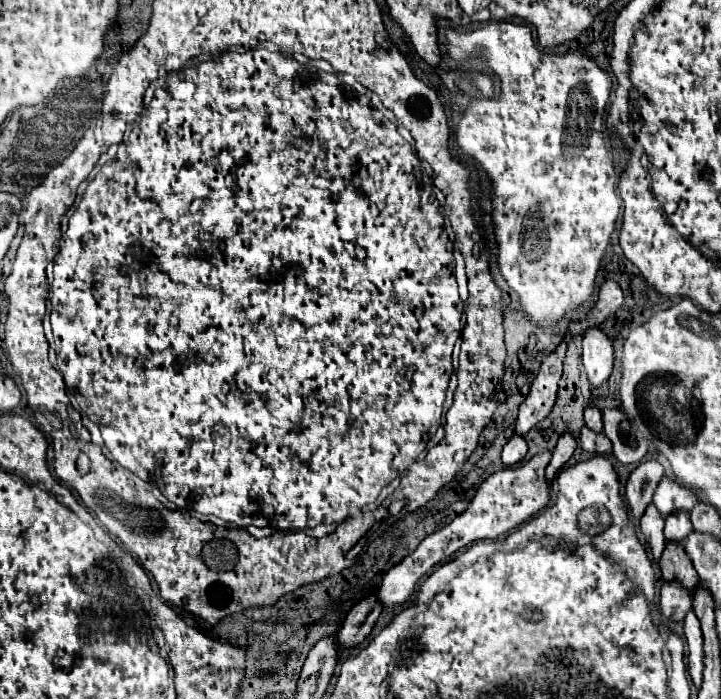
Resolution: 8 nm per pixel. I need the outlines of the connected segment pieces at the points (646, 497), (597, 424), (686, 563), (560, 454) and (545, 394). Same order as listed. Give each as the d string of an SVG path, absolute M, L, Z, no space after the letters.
M657 460L643 462L631 472L629 482L625 486L625 496L635 518L641 518L645 508L651 504L653 492L661 478L663 478L663 466Z
M587 406L587 408L585 408L585 424L587 424L591 430L597 430L597 432L603 430L601 410L599 410L597 406Z
M665 542L665 550L659 560L659 566L663 572L663 580L679 580L685 588L689 588L689 592L695 590L699 576L693 570L693 564L691 564L689 556L685 554L683 544Z
M569 432L561 434L561 438L559 438L555 450L553 450L551 464L547 466L547 480L553 480L553 478L557 476L557 472L561 470L561 466L563 466L563 464L573 456L575 446L577 446L577 442L575 442L573 434L569 434Z
M561 342L555 352L551 352L539 368L539 374L535 376L527 398L519 406L519 416L515 424L517 434L527 434L537 422L541 422L553 408L557 398L557 382L561 378L563 370L563 358L565 358L567 342Z

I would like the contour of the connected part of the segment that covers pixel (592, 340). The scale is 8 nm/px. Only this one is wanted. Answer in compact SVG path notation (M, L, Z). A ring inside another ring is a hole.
M589 328L583 334L583 366L593 386L603 384L613 370L613 342L601 328Z

